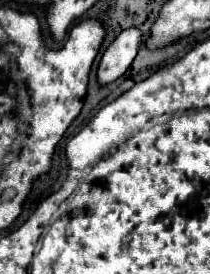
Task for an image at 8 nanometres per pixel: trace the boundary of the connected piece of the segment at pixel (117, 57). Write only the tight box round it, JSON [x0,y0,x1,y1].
[98,28,142,84]

